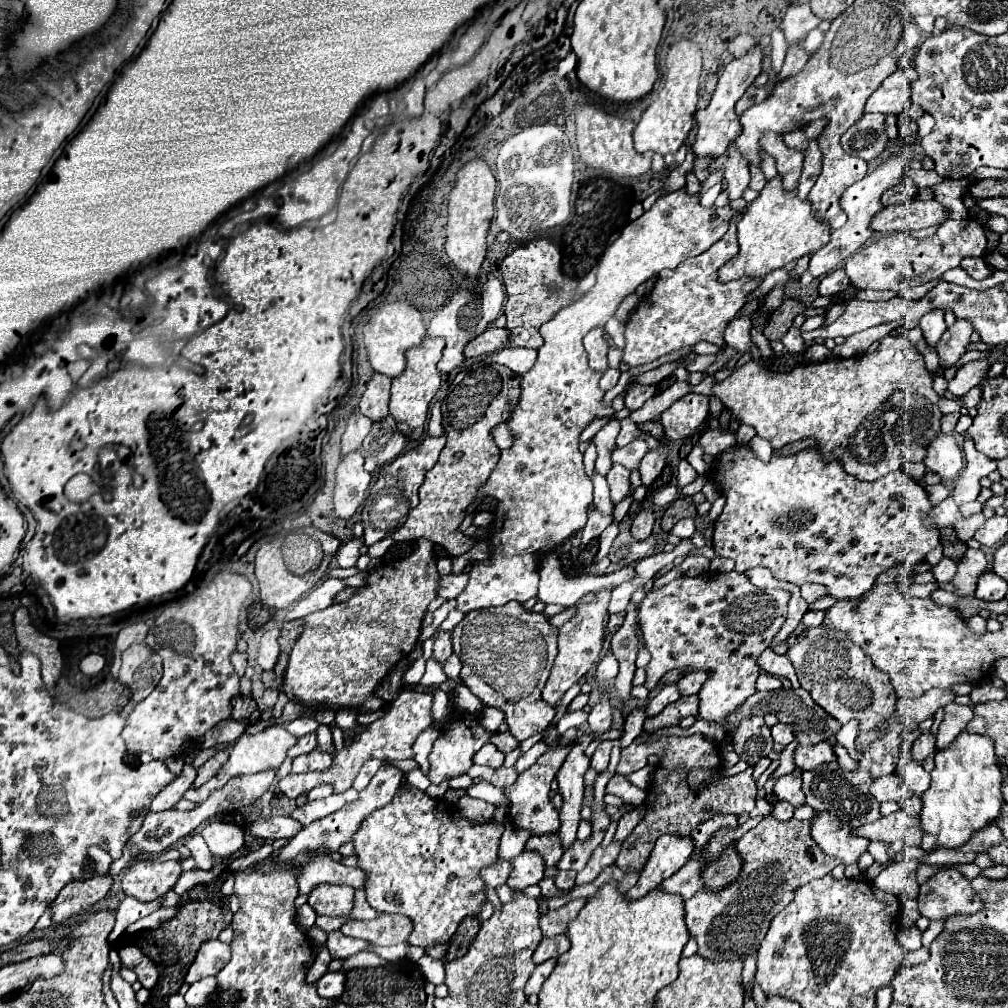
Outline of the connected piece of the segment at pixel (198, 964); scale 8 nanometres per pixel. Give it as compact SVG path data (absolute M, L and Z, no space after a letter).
M219 939L209 941L199 947L197 957L195 957L193 965L189 967L185 981L191 985L203 977L217 975L229 963L229 959L231 959L231 947L227 943L221 943Z

